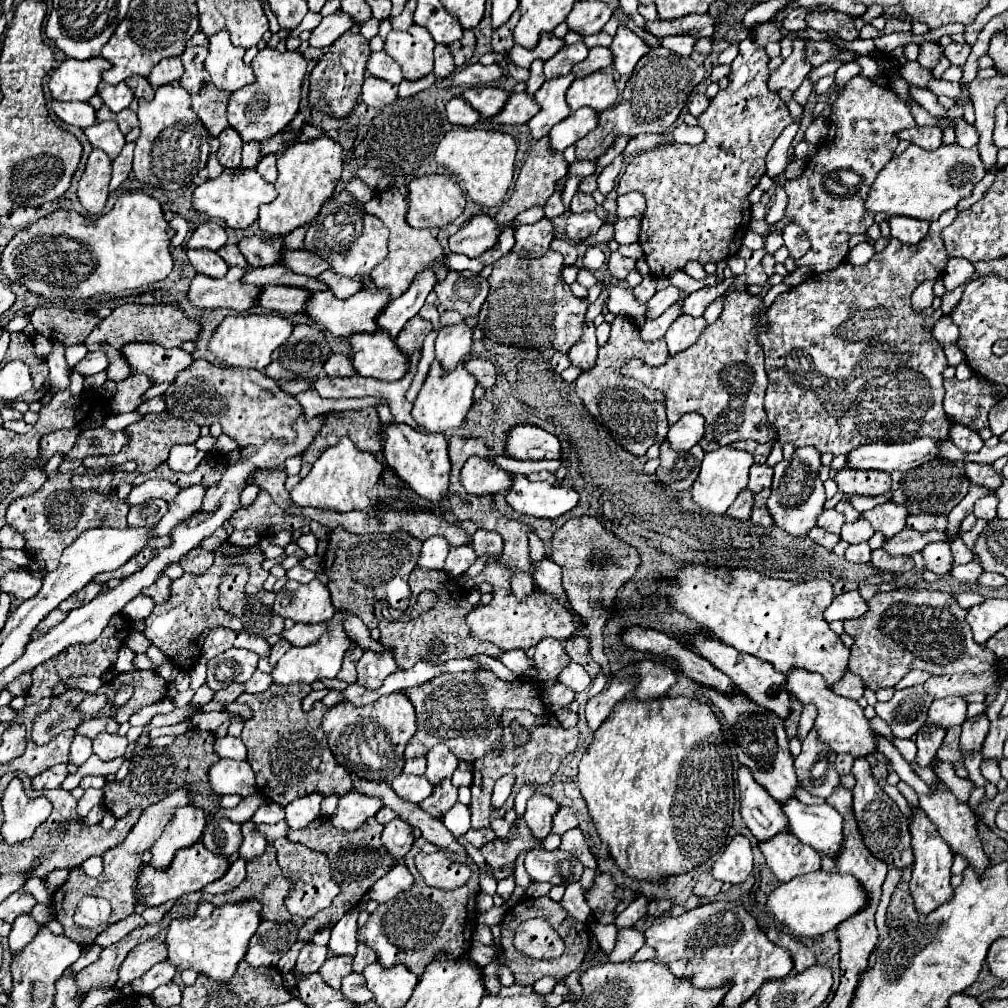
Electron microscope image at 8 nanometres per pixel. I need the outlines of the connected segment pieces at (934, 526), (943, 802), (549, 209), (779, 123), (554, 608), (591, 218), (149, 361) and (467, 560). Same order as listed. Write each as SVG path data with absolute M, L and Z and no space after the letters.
M918 514L906 518L906 528L912 528L916 532L930 532L930 530L946 530L946 518L944 516L932 516L932 514Z
M944 786L940 790L934 790L932 788L932 796L920 796L920 808L928 814L928 818L932 820L932 824L936 826L938 834L942 836L944 842L948 842L948 846L952 848L954 854L960 854L968 860L968 866L978 874L982 876L984 874L984 868L988 868L990 860L988 856L984 854L982 850L982 844L980 844L980 838L976 834L976 818L972 814L972 810L968 808L968 804L964 802L958 802L954 798L954 794Z
M552 194L552 196L548 198L548 202L544 204L544 216L546 216L546 218L556 218L556 216L560 216L560 214L564 214L562 196L560 196L560 194Z
M752 38L740 42L740 52L732 62L732 74L728 76L730 84L726 90L720 90L710 106L698 116L698 124L706 132L706 140L698 146L672 142L668 146L642 152L630 160L624 174L618 182L618 192L638 190L646 198L646 212L642 216L642 232L640 246L644 250L644 258L650 266L652 278L668 278L676 270L684 270L684 266L692 260L702 266L708 262L728 260L738 254L742 246L742 236L750 228L750 200L748 194L758 180L766 174L766 154L772 148L774 140L780 132L792 122L788 106L776 92L770 92L766 86L768 80L768 56L764 48L756 46Z
M502 560L490 562L479 575L464 580L467 589L471 589L483 581L492 582L492 584L496 582L494 584L494 598L492 598L490 606L474 608L474 612L470 612L466 616L466 624L470 626L470 636L472 638L492 642L502 652L508 652L508 650L528 650L528 648L534 648L542 638L566 640L566 638L574 636L576 622L572 620L570 612L562 604L552 600L550 596L538 592L538 594L532 594L524 602L518 602L514 598L514 594L510 590L510 572L502 564Z
M584 212L584 214L570 214L568 216L568 226L566 226L566 236L570 240L584 240L590 234L596 234L598 228L604 222L594 214L594 212Z
M124 344L120 352L132 368L132 376L144 374L148 380L152 380L152 386L172 382L180 370L192 364L192 356L182 348L160 348L158 344Z
M456 546L456 548L450 548L444 570L450 576L458 576L458 574L466 572L474 560L476 560L476 554L474 554L474 550L470 546Z

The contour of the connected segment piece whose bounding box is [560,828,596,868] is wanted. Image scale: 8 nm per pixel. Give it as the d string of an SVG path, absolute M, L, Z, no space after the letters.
M572 828L568 832L562 834L562 844L560 844L560 850L564 852L572 852L574 858L578 858L582 862L582 866L588 866L588 868L596 868L596 860L584 840L584 834L582 830L578 828Z

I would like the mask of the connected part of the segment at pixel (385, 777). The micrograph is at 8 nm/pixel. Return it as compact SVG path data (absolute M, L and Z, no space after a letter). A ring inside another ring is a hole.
M402 692L382 696L374 704L360 708L340 702L326 712L322 728L328 736L328 746L334 758L340 760L350 774L376 782L392 782L398 774L402 774L404 748L416 732L414 706Z

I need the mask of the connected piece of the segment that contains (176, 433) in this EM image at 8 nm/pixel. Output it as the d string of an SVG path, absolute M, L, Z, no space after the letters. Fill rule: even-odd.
M146 414L140 422L132 424L126 428L128 432L128 444L114 456L100 456L100 458L86 458L82 464L86 468L96 468L96 470L112 470L114 466L120 466L128 460L136 460L138 472L144 468L144 472L150 472L152 468L160 466L162 462L168 460L168 452L176 444L194 444L200 436L200 428L192 422L184 422L178 418L172 418L168 414Z

